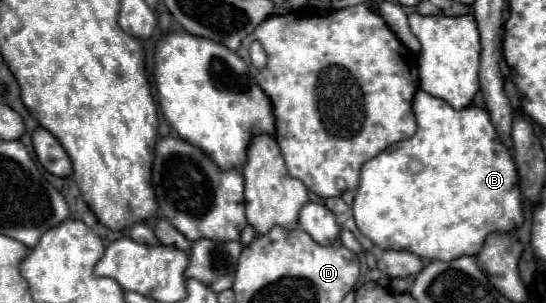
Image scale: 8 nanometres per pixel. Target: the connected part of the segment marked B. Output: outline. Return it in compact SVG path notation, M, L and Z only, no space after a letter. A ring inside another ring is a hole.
M418 102L412 103L412 111L414 111L416 121L418 121L418 131L410 139L404 139L404 141L384 149L374 159L366 161L364 167L362 167L360 185L358 185L354 203L352 203L354 221L356 221L358 231L362 235L366 235L380 249L404 249L404 251L416 253L418 257L438 259L438 261L452 261L452 259L462 257L462 255L478 255L478 251L482 249L482 243L488 237L488 233L516 231L522 225L524 215L522 215L522 199L520 199L520 189L518 189L518 171L516 171L516 165L514 165L514 159L512 159L510 151L502 143L469 143L463 140L448 126L433 118Z

